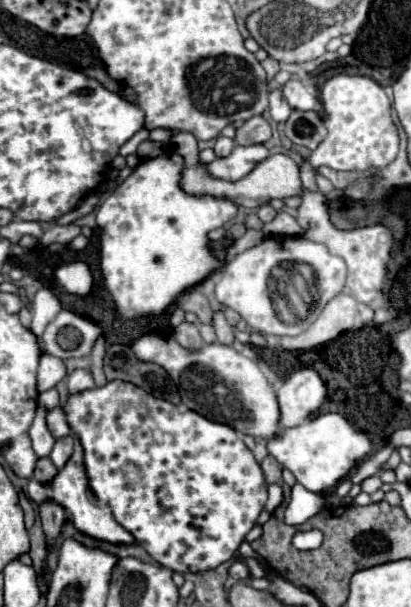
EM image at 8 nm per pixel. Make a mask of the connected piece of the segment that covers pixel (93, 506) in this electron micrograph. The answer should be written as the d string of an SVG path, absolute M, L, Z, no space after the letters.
M76 439L74 445L76 445L76 447L74 447L74 455L72 455L70 461L66 463L66 467L60 469L60 473L54 477L54 481L52 481L50 485L42 485L42 483L38 483L36 479L30 479L28 491L26 491L28 497L30 497L32 501L36 501L36 503L42 503L42 501L48 497L48 499L54 499L56 503L64 505L66 515L74 521L74 525L76 525L82 533L86 533L86 535L90 535L90 537L94 537L94 539L102 539L102 541L110 541L110 543L134 543L134 537L132 537L120 523L116 523L114 515L110 515L110 507L106 507L104 503L100 503L98 497L90 491L90 487L88 487L88 477L86 477L86 469L84 469L82 445L80 445L78 439Z

